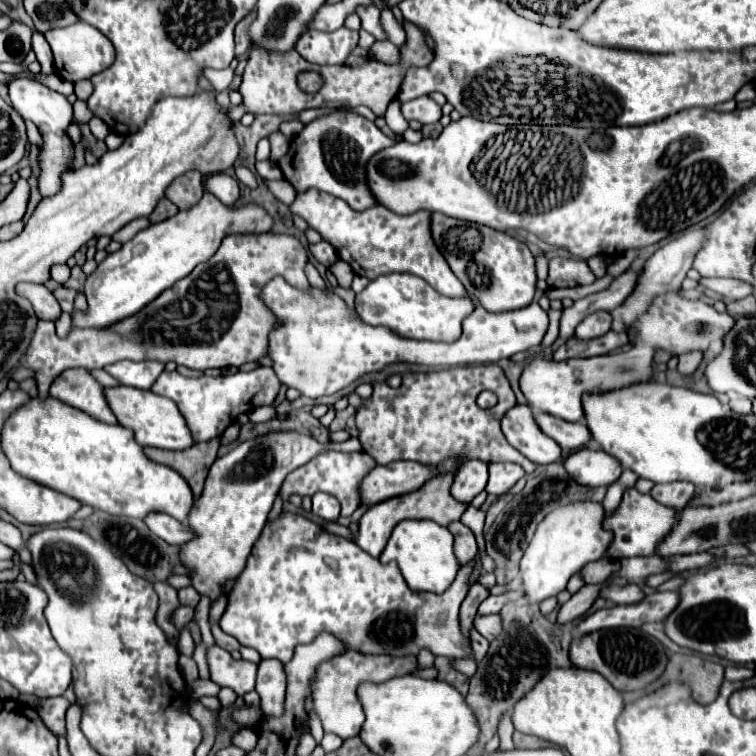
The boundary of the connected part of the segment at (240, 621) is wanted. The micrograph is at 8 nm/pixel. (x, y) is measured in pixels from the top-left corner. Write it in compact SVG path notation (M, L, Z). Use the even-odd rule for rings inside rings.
M282 513L278 519L266 523L266 529L254 543L246 569L236 577L232 589L226 595L228 605L220 617L220 627L228 635L236 637L240 645L256 649L262 659L272 657L282 663L292 659L296 645L310 643L322 631L340 637L348 651L352 649L362 653L416 655L420 649L428 647L434 655L464 659L472 655L472 649L460 633L458 611L468 593L474 565L476 559L460 565L456 579L444 593L424 593L422 599L422 593L412 591L404 583L404 577L396 563L382 565L378 559L364 553L354 541L332 535L324 531L322 525L316 525L302 515Z

